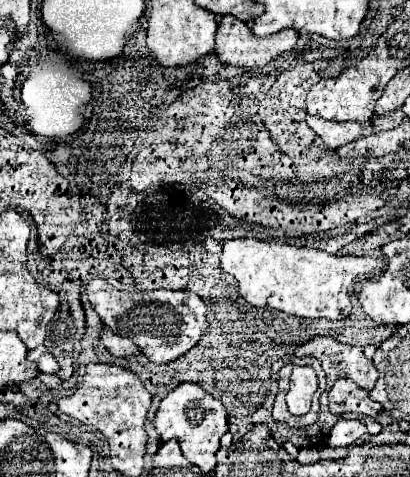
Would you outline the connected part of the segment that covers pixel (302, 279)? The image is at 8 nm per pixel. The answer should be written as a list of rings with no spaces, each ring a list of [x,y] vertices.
[[[236,238],[224,242],[220,267],[224,273],[238,280],[240,295],[248,304],[256,306],[250,308],[266,312],[268,318],[289,318],[289,315],[294,315],[300,318],[344,320],[352,316],[354,308],[364,312],[353,295],[354,280],[356,276],[374,275],[374,271],[378,271],[376,261],[368,256],[334,256],[324,250],[262,242],[256,238]]]

